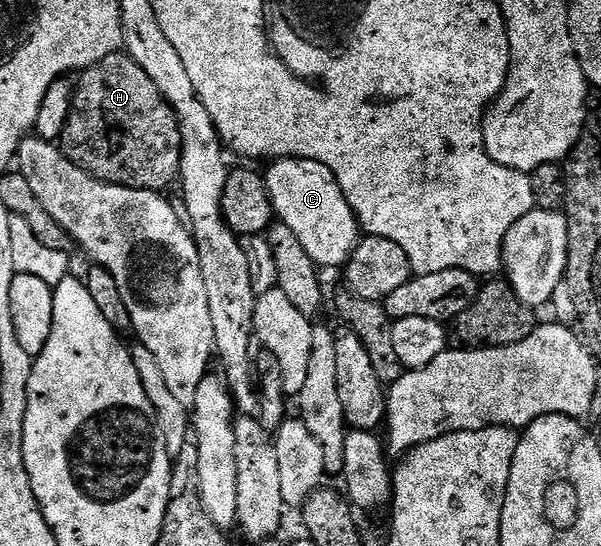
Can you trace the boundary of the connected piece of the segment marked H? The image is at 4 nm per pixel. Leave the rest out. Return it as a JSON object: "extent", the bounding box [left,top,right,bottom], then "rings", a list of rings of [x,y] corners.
{"extent":[60,51,182,191],"rings":[[[125,51],[110,53],[104,59],[100,59],[100,63],[96,63],[91,69],[81,70],[79,81],[76,81],[74,90],[74,102],[70,108],[68,115],[68,123],[64,127],[60,138],[60,148],[65,153],[68,160],[76,163],[86,173],[91,173],[96,179],[106,181],[110,185],[119,185],[120,187],[128,187],[129,189],[153,189],[155,191],[166,191],[170,184],[179,180],[182,172],[182,136],[180,135],[180,127],[176,115],[172,111],[172,107],[166,102],[165,95],[156,87],[156,83],[152,83],[152,79],[148,77],[148,71],[144,71],[144,67],[140,67],[140,63],[136,63]]]}

